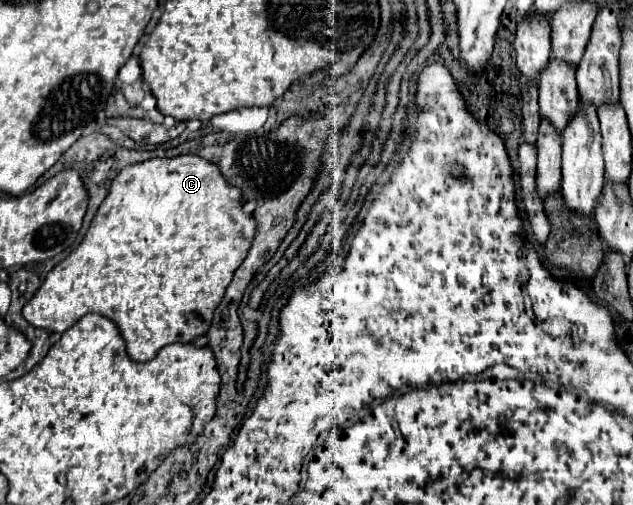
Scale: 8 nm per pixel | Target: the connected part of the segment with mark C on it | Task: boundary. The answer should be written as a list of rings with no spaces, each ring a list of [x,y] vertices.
[[[176,156],[176,158],[152,158],[146,162],[138,162],[138,164],[130,164],[126,168],[122,168],[122,172],[112,180],[110,184],[110,192],[104,198],[104,202],[100,204],[86,236],[84,242],[74,250],[65,260],[52,268],[46,276],[46,280],[42,282],[40,290],[32,296],[32,300],[26,302],[22,316],[26,318],[28,324],[32,324],[34,328],[42,328],[42,330],[52,330],[52,332],[66,332],[74,322],[78,322],[84,314],[88,312],[96,312],[102,314],[106,318],[110,318],[112,322],[116,322],[122,340],[126,342],[126,352],[132,360],[136,362],[144,362],[150,360],[152,356],[156,356],[156,352],[166,346],[166,344],[174,344],[174,342],[192,342],[194,338],[206,334],[208,330],[208,322],[212,320],[212,312],[214,308],[220,304],[224,290],[228,286],[228,282],[232,280],[232,274],[236,270],[236,266],[240,266],[240,262],[244,260],[244,254],[248,252],[248,246],[252,242],[252,234],[254,234],[256,222],[252,222],[250,214],[242,212],[242,202],[240,202],[240,190],[236,190],[234,186],[228,186],[228,182],[224,182],[220,170],[216,170],[216,164],[202,160],[198,156]]]

